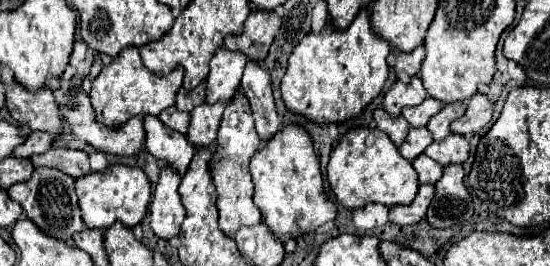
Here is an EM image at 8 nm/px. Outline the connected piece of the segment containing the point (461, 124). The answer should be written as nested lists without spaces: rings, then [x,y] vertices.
[[[478,91],[468,101],[464,117],[452,121],[450,129],[452,129],[452,133],[460,133],[464,137],[470,137],[472,133],[476,133],[482,127],[486,127],[486,123],[490,121],[490,117],[492,117],[492,103],[488,101],[488,97],[484,93]]]

